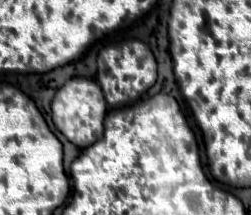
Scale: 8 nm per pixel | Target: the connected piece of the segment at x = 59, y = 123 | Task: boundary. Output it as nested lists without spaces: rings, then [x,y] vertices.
[[[70,78],[54,96],[52,100],[52,122],[56,128],[78,148],[86,148],[92,142],[100,140],[100,134],[104,132],[104,116],[106,116],[106,102],[104,94],[96,80],[90,78]]]

